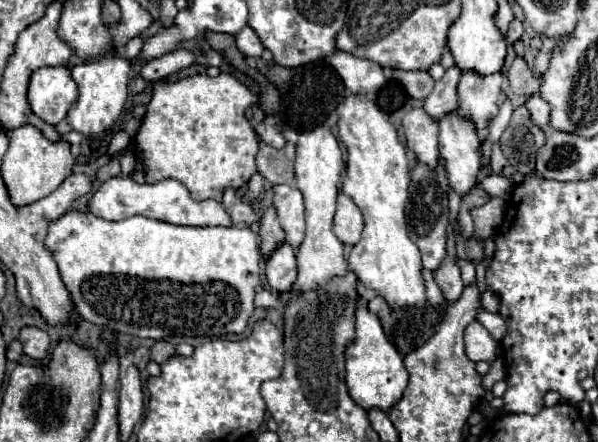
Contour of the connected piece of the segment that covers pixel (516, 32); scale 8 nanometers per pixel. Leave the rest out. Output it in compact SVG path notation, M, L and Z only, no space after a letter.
M514 19L512 25L510 25L510 29L508 29L508 33L506 33L506 41L508 41L508 45L514 45L518 39L522 39L522 33L524 33L522 23L520 23L518 19Z

